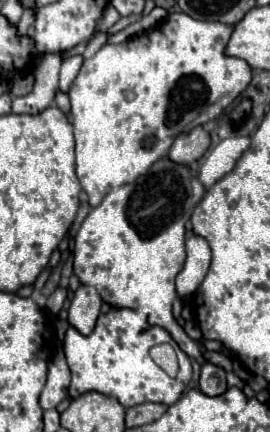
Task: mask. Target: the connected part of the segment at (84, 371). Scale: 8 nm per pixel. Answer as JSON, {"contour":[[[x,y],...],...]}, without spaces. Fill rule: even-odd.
{"contour":[[[114,307],[108,313],[100,313],[98,323],[90,335],[82,335],[74,327],[70,327],[66,331],[66,339],[64,339],[64,353],[68,359],[68,367],[72,371],[72,383],[68,387],[70,399],[76,399],[88,391],[96,391],[96,393],[118,399],[126,409],[146,403],[146,401],[172,405],[186,391],[186,385],[192,377],[190,359],[176,345],[176,341],[170,337],[170,333],[162,327],[148,325],[144,315],[140,315],[138,311],[126,309],[126,307]],[[130,315],[136,315],[140,321],[136,321],[136,323],[128,321],[126,317],[130,317]],[[158,343],[170,343],[176,349],[180,369],[174,379],[168,377],[168,373],[162,371],[148,355],[150,347],[154,347]]]}

